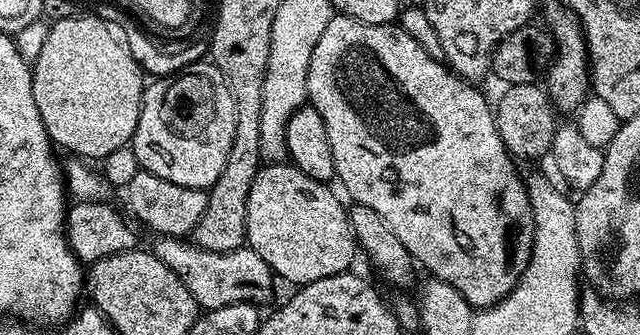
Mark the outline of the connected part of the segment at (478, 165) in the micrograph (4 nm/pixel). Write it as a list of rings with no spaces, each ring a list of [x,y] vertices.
[[[334,16],[327,24],[327,28],[323,28],[323,36],[319,36],[319,44],[315,44],[315,48],[311,52],[311,64],[307,72],[307,88],[309,89],[309,97],[307,99],[308,105],[315,107],[319,112],[319,116],[323,116],[323,124],[327,124],[327,140],[331,140],[331,156],[335,156],[335,168],[337,169],[335,178],[347,193],[353,197],[352,201],[359,206],[366,206],[379,212],[379,217],[382,218],[383,224],[387,224],[387,228],[391,228],[391,232],[395,232],[396,238],[403,243],[403,248],[407,248],[409,255],[413,257],[414,263],[418,267],[421,266],[432,277],[443,280],[447,284],[451,284],[451,288],[455,288],[455,292],[459,292],[465,299],[468,300],[470,306],[474,308],[488,308],[502,302],[502,300],[510,294],[515,288],[515,284],[521,278],[521,274],[527,268],[529,257],[533,251],[533,213],[531,212],[531,204],[529,203],[529,192],[525,188],[525,178],[522,175],[517,175],[518,163],[515,161],[512,154],[504,146],[503,140],[500,139],[500,134],[496,128],[496,120],[494,118],[494,107],[491,102],[488,102],[483,95],[477,91],[478,87],[472,82],[466,82],[464,78],[454,74],[452,69],[444,61],[431,57],[426,50],[411,36],[407,36],[407,32],[401,30],[400,25],[390,24],[384,26],[383,24],[363,24],[356,22],[353,18],[344,16]]]

